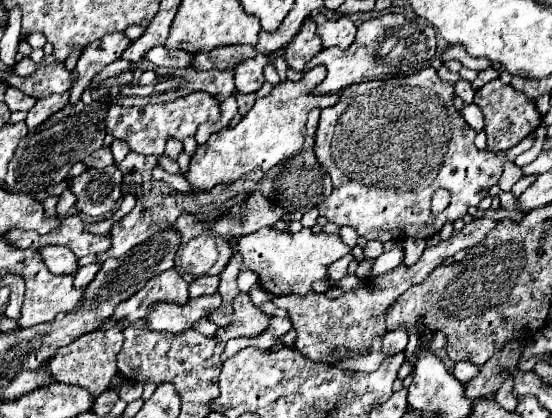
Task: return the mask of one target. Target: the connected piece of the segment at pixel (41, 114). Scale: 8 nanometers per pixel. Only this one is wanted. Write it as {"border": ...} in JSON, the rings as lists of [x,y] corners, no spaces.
{"border":[[[68,92],[66,94],[56,94],[56,96],[46,96],[46,98],[40,98],[36,102],[36,106],[30,110],[28,118],[26,118],[26,124],[28,128],[36,128],[38,124],[42,124],[48,116],[56,114],[58,110],[62,110],[64,106],[68,104]]]}

